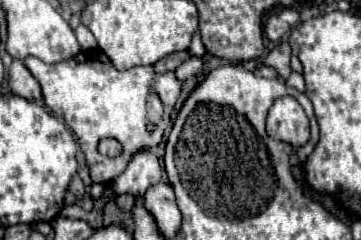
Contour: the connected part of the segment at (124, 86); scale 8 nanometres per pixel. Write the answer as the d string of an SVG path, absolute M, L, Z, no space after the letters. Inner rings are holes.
M98 49L86 51L86 57L80 55L80 57L54 63L54 65L48 65L36 57L28 57L24 59L24 65L38 79L44 93L46 107L54 115L62 117L66 125L76 133L80 149L84 151L84 157L86 157L86 165L90 169L90 179L102 185L108 185L114 177L118 177L126 169L134 153L156 147L162 141L164 129L170 123L170 113L174 111L176 99L180 97L180 91L182 91L182 81L174 75L174 71L156 73L152 65L118 71L112 65L112 61L106 57L106 53ZM156 77L164 77L164 91L158 91L164 103L164 119L150 133L146 129L146 97L150 93L156 93L156 89L160 87ZM108 137L122 143L122 153L118 157L100 155L98 143L100 139L108 139Z

